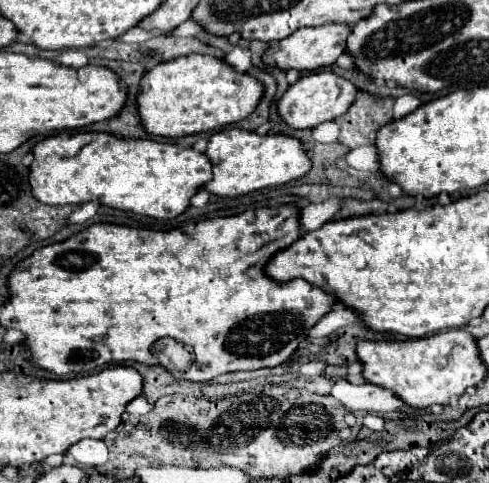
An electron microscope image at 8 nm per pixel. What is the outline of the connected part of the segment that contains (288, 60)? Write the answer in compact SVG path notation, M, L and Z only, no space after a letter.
M333 22L333 24L323 24L315 28L301 28L293 32L289 38L281 42L273 42L271 48L265 52L265 62L271 66L279 66L283 70L299 68L301 72L315 72L317 68L327 68L331 66L341 54L347 52L347 38L351 34L349 24Z

